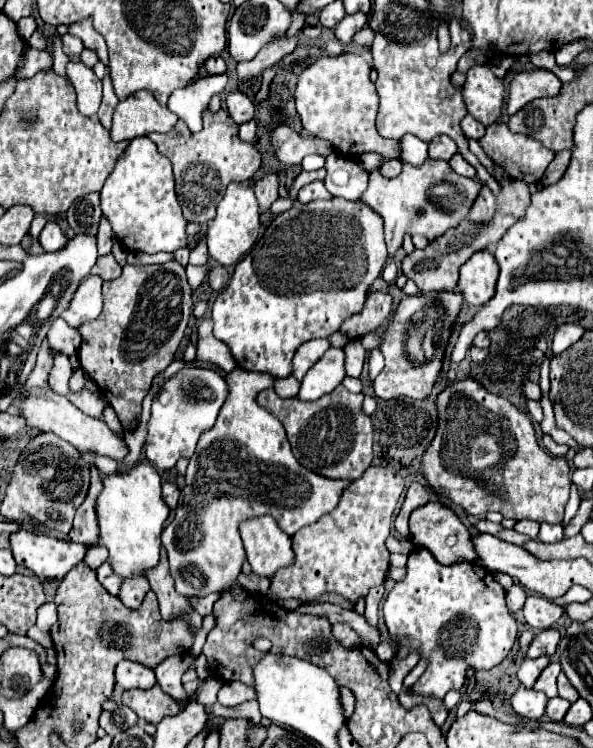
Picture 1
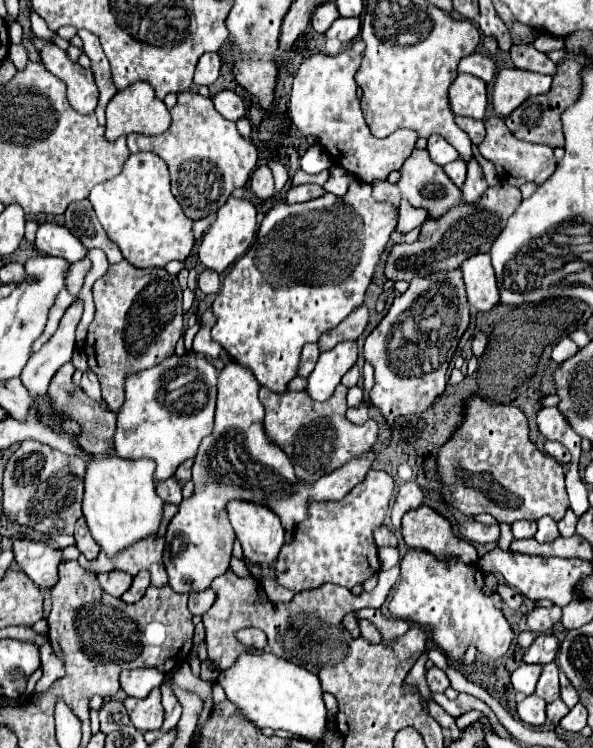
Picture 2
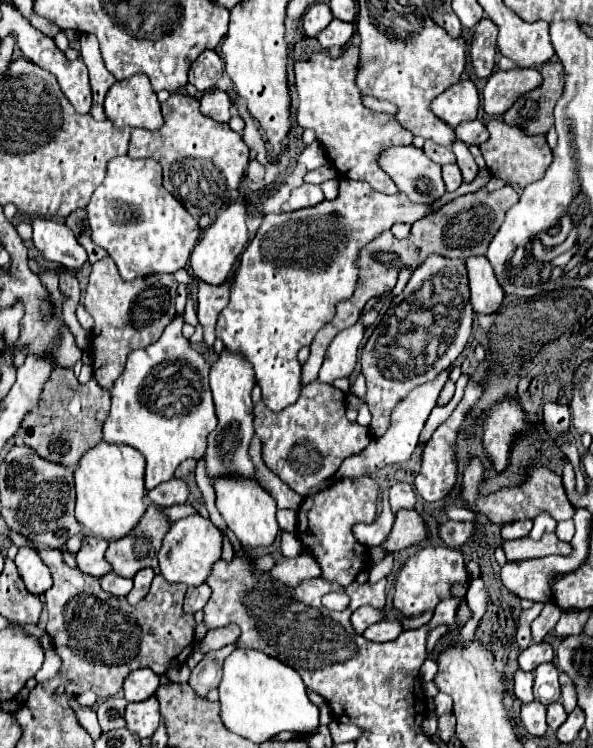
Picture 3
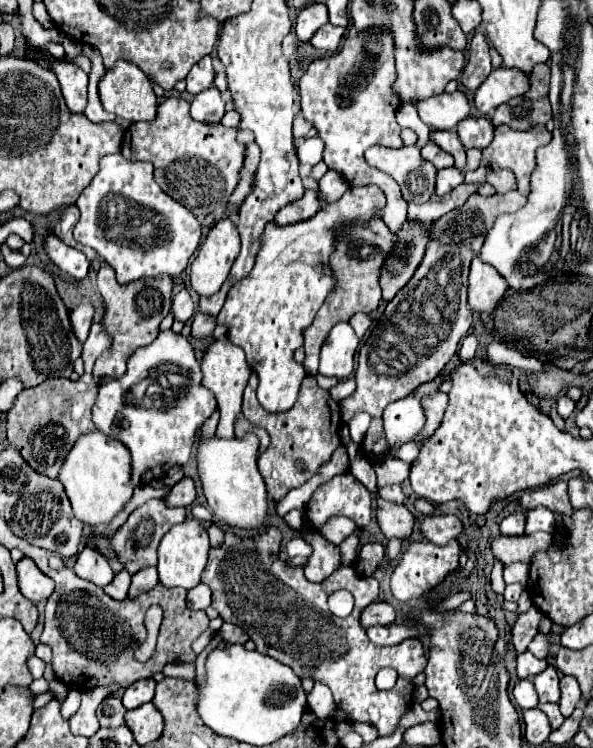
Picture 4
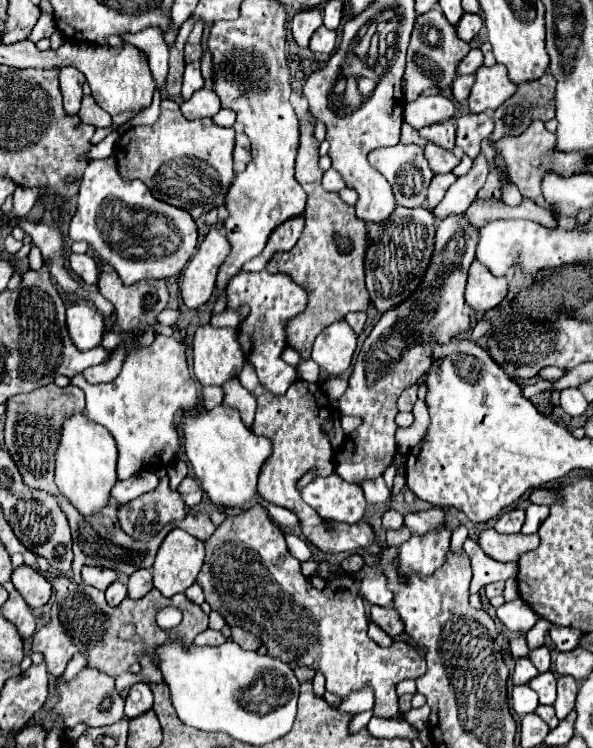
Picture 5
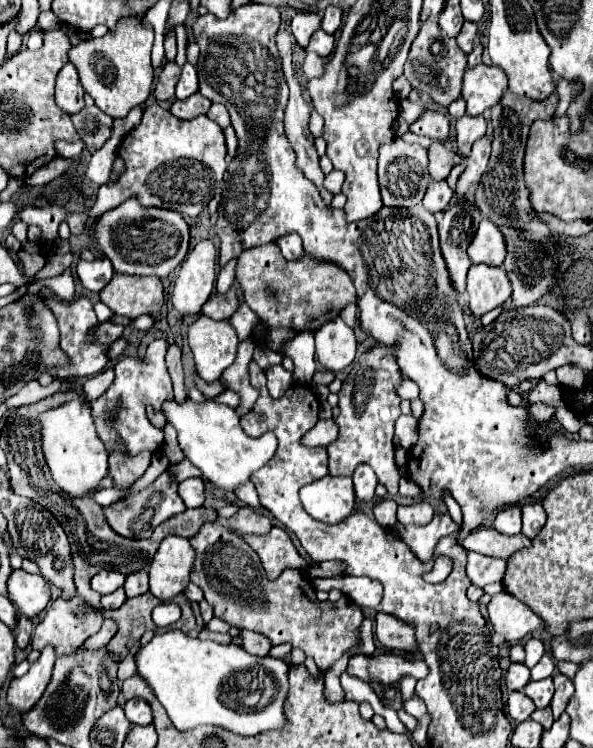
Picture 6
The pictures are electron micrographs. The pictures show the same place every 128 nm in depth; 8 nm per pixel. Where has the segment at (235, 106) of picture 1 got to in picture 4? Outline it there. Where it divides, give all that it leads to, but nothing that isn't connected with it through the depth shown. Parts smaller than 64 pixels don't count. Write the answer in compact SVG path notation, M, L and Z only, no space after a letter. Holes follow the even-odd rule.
M216 86L200 92L192 100L190 116L200 122L220 122L222 116L226 114L224 110L224 100L220 96L220 90Z

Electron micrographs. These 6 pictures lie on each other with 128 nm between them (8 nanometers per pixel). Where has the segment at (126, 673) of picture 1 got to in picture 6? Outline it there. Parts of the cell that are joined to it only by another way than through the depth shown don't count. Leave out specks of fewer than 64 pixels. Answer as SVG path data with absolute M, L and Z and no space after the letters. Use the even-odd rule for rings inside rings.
M132 698L124 704L124 712L126 712L126 718L132 722L132 724L150 724L152 722L152 710L150 710L150 704L142 698Z

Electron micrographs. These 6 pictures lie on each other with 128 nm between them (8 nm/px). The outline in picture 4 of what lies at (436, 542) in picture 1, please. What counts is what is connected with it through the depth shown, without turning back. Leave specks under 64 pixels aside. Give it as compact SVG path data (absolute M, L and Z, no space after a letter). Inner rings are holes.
M378 498L378 522L380 522L382 534L388 540L390 538L406 540L412 534L414 516L406 506L392 504L392 502L386 502L386 500ZM364 544L358 554L356 572L362 576L372 576L384 558L384 552L386 552L384 544Z

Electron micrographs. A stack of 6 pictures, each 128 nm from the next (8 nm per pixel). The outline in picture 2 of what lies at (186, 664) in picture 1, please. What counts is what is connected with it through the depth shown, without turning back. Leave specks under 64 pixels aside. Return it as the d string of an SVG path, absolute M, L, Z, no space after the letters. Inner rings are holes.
M164 680L162 686L162 704L164 704L164 710L166 710L166 718L164 718L164 724L162 724L162 732L168 732L170 728L174 728L180 720L180 714L182 714L182 706L178 702L178 698L174 696L174 690L172 690L172 684L170 680Z

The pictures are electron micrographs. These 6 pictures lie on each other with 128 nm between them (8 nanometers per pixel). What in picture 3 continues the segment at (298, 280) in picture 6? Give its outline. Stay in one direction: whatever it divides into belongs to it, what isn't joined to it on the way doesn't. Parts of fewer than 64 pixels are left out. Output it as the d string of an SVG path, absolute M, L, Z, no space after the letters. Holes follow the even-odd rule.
M504 186L500 190L488 192L486 188L480 188L478 192L472 194L464 194L452 202L448 202L446 206L442 206L438 212L428 214L424 220L418 220L416 224L412 224L412 234L408 240L396 240L392 236L392 232L384 232L380 234L376 240L372 240L368 246L362 248L360 252L360 278L358 278L358 286L356 292L350 300L340 302L336 306L336 318L324 326L316 338L312 340L310 346L310 358L308 362L302 366L302 386L310 384L312 380L318 378L318 370L322 366L322 358L326 354L328 344L334 340L336 332L342 332L344 328L350 328L358 322L358 316L362 314L364 304L376 296L376 294L386 294L394 288L396 280L398 280L398 272L408 268L408 270L416 270L430 254L440 254L446 258L468 258L468 256L478 256L484 254L488 244L492 242L494 232L500 228L506 210L512 208L512 204L516 204L518 200L518 192L512 186Z

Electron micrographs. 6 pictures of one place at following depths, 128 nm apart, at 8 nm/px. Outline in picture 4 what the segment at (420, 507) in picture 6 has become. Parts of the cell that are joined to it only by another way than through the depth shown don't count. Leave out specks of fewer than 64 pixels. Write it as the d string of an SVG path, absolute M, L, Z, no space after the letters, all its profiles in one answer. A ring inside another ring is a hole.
M426 516L422 520L422 534L438 546L448 544L450 540L458 540L462 530L464 526L456 516Z

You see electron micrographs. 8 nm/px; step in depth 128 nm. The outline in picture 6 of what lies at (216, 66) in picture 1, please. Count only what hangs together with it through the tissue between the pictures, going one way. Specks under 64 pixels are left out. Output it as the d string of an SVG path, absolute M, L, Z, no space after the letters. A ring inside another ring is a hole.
M184 64L182 66L182 76L176 84L176 98L184 100L184 98L188 98L196 92L198 92L198 72L192 64Z

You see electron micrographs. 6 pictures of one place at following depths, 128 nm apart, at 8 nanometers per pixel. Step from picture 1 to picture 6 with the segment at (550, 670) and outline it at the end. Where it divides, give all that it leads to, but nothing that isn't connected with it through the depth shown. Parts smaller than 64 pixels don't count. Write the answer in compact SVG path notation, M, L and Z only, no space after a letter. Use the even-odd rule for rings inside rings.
M544 678L544 680L530 680L528 686L524 686L524 692L528 692L528 696L534 700L536 708L544 708L550 704L552 696L554 696L554 684L552 678Z

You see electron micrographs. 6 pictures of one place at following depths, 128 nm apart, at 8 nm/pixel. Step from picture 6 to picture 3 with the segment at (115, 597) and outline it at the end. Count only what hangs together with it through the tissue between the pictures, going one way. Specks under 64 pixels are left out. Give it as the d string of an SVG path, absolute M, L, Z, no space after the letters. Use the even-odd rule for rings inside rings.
M108 572L100 578L100 586L104 592L108 592L112 596L126 596L132 590L132 580L116 576L114 572Z

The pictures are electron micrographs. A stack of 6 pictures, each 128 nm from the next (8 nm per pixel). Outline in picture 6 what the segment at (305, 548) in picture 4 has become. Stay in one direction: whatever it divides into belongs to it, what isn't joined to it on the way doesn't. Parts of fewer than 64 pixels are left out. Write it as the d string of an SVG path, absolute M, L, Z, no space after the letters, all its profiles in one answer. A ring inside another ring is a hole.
M272 528L270 534L260 538L260 558L268 572L268 578L274 580L284 568L306 570L308 562L296 550L290 534L282 528Z

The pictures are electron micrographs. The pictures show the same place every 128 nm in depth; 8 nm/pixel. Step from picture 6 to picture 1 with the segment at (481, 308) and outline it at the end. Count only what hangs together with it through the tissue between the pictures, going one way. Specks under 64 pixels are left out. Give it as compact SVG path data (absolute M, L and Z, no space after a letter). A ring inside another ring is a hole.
M488 250L474 252L474 256L460 266L460 280L458 288L464 292L464 302L468 306L482 306L486 304L496 286L498 278L498 264Z

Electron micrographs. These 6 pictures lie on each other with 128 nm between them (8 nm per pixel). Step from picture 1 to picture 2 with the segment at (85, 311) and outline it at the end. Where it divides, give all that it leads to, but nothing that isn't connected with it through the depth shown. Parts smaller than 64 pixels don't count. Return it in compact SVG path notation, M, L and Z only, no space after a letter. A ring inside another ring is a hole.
M76 298L76 302L64 312L56 334L38 352L30 356L28 364L22 370L20 380L32 394L44 394L56 370L62 364L70 362L74 352L74 332L82 318L82 312L84 312L84 302Z

